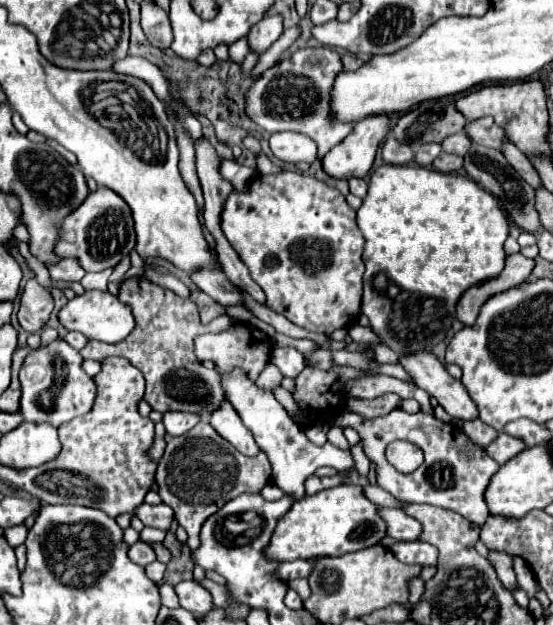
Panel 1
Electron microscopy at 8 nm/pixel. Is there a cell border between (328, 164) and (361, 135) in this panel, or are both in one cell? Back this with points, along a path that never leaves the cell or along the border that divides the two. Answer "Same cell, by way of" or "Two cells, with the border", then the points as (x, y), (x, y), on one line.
Same cell, by way of (344, 148)

